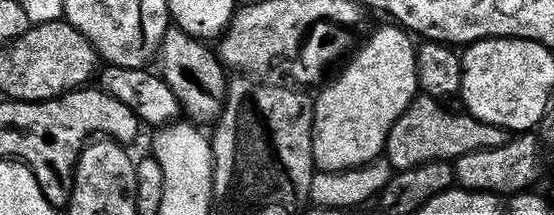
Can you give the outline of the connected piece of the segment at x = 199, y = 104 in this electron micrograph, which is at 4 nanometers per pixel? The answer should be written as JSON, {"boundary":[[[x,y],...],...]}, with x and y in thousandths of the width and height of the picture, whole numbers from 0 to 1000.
{"boundary":[[[309,126],[298,149],[298,181],[287,233],[289,279],[298,279],[298,326],[294,326],[298,381],[309,405],[316,460],[327,484],[329,530],[343,567],[363,591],[377,577],[383,586],[399,558],[417,391],[415,363],[406,363],[408,307],[399,298],[394,251],[386,233],[383,247],[377,223],[372,195],[338,163],[323,130]]]}

